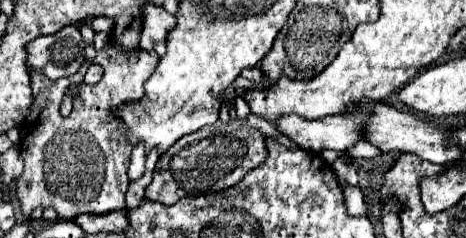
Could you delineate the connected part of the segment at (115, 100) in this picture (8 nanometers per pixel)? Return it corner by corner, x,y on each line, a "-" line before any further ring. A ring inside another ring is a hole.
108,41
90,61
90,65
98,63
104,69
102,79
94,85
82,83
88,69
86,65
64,81
50,81
44,75
30,73
34,103
22,127
24,151
20,151
20,157
24,159
24,171
16,179
16,197
26,217
30,217
36,207
52,207
64,221
74,221
84,213
104,215
126,209
126,191
130,185
128,165
136,145
126,141
126,127
120,123
120,117
114,115
114,109
144,97
144,83
154,73
158,61
156,51
138,51
136,59
120,59
116,47
-
72,83
80,85
80,93
74,99
72,113
62,117
60,103
66,87

